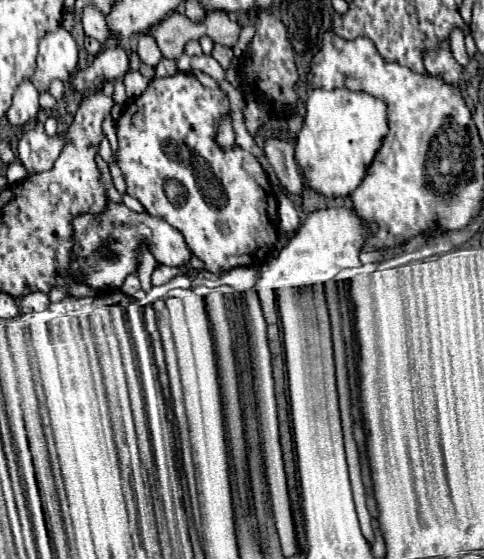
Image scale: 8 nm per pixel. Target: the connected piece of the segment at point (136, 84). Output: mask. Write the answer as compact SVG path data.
M128 72L124 76L124 84L126 84L126 98L132 100L136 96L144 94L144 88L148 88L148 84L152 82L152 78L144 78L140 72Z

